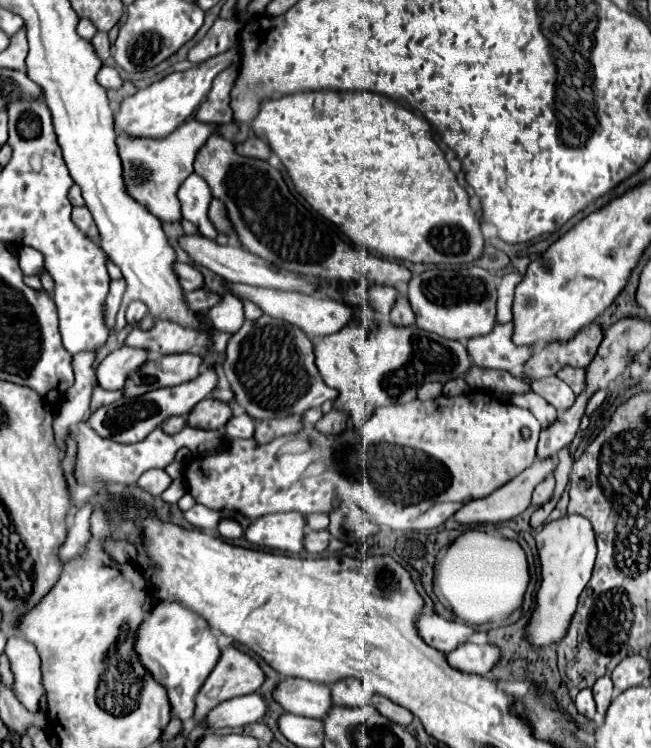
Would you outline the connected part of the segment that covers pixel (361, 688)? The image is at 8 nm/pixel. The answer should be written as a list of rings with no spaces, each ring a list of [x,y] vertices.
[[[344,679],[336,681],[332,685],[332,699],[334,705],[344,705],[344,707],[360,707],[360,705],[372,705],[372,697],[376,691],[362,683],[360,679]]]

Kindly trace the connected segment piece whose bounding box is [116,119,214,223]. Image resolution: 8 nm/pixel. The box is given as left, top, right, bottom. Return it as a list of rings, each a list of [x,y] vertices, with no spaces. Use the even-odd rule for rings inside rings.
[[[196,119],[180,125],[174,133],[164,139],[142,139],[142,137],[128,137],[126,133],[118,135],[118,153],[126,171],[126,187],[128,193],[140,201],[152,215],[156,215],[164,223],[180,221],[180,201],[176,197],[184,179],[194,171],[196,153],[202,149],[204,141],[212,135],[212,125],[204,125]]]

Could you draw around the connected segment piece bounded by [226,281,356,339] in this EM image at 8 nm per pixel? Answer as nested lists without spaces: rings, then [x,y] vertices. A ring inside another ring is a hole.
[[[226,281],[226,289],[246,301],[256,303],[266,315],[288,321],[296,327],[300,327],[310,339],[316,339],[320,335],[330,335],[340,331],[346,323],[350,323],[356,315],[354,307],[344,305],[340,301],[334,299],[322,299],[322,297],[312,297],[306,293],[284,293],[282,289],[268,289],[268,287],[252,287],[252,285],[236,285],[236,283],[228,283]]]

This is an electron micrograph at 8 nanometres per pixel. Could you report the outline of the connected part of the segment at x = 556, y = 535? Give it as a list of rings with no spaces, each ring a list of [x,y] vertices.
[[[564,515],[560,519],[548,521],[536,533],[536,547],[542,565],[542,585],[538,589],[536,607],[528,625],[528,641],[536,647],[558,643],[576,611],[578,595],[586,587],[596,561],[596,535],[592,523],[584,515]]]

